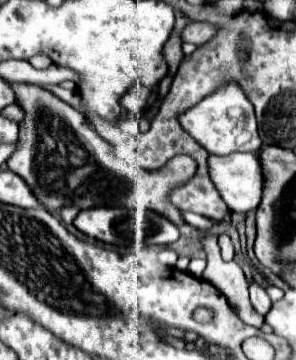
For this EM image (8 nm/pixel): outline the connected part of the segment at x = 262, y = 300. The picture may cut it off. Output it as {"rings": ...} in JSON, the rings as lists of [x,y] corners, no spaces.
{"rings":[[[250,281],[250,301],[252,301],[252,305],[254,305],[254,309],[260,313],[260,315],[266,315],[268,311],[270,311],[270,305],[272,305],[272,301],[270,301],[270,297],[268,297],[268,293],[264,291],[264,287],[260,285],[260,283],[256,283],[256,281]]]}

